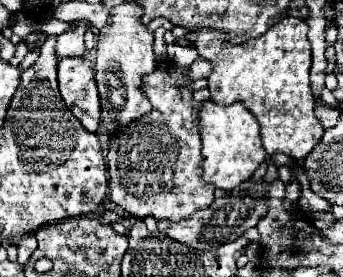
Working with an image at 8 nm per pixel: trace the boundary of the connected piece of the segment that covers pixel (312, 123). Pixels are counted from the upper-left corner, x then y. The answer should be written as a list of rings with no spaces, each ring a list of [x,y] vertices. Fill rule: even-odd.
[[[285,16],[263,36],[249,38],[245,44],[231,44],[219,30],[199,30],[193,44],[201,58],[213,64],[209,76],[211,100],[227,106],[243,102],[261,126],[261,140],[267,154],[283,152],[303,160],[323,136],[323,124],[313,114],[313,92],[309,84],[311,46],[307,42],[307,22]]]

